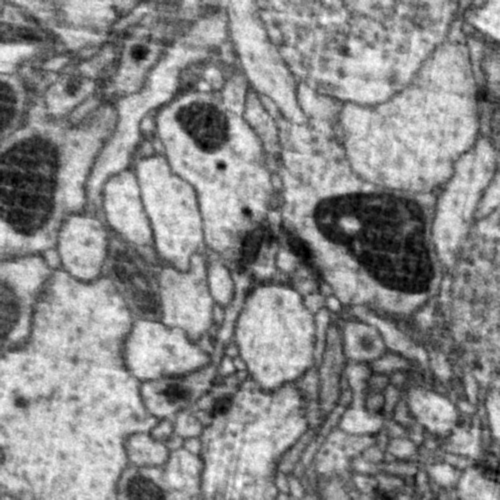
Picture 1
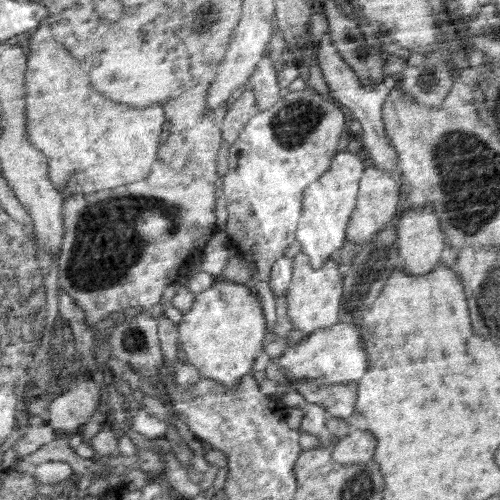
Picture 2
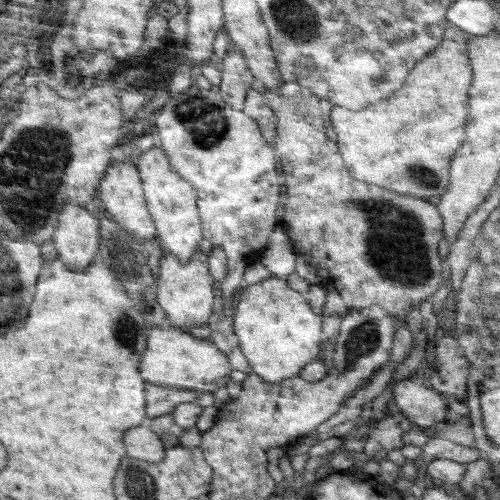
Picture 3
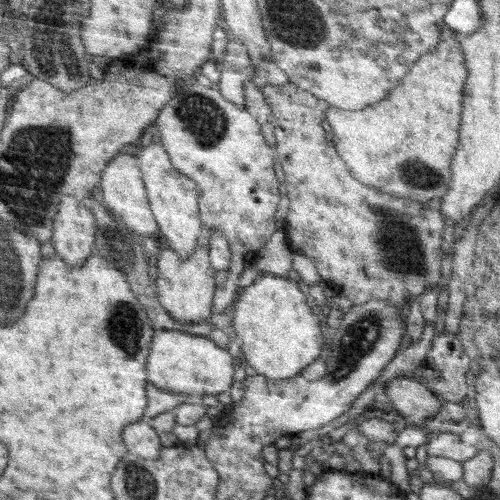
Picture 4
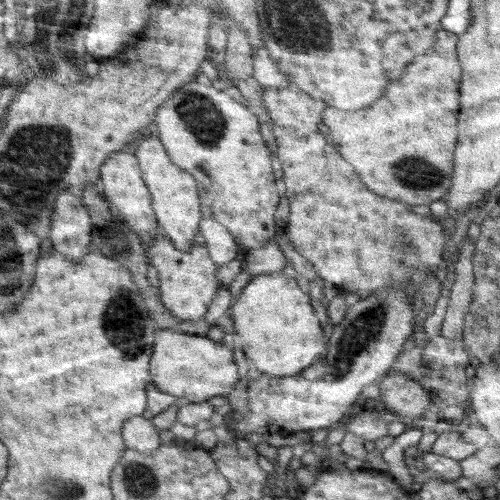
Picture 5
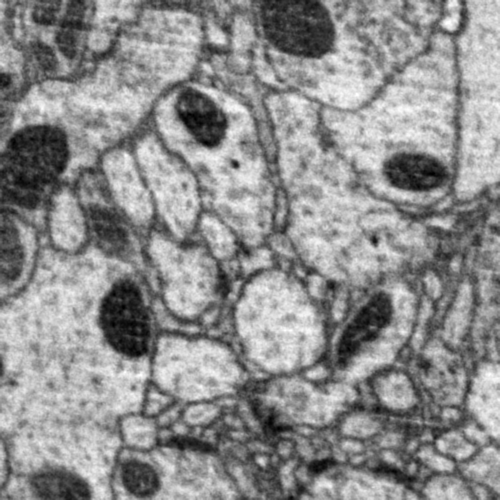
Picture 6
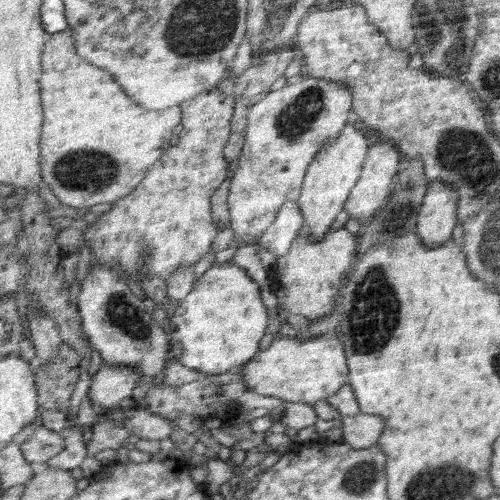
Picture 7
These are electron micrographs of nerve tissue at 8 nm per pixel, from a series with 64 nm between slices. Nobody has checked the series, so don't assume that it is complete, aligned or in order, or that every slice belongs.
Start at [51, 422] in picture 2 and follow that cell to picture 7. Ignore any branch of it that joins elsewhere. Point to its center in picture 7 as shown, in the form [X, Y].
[111, 385]

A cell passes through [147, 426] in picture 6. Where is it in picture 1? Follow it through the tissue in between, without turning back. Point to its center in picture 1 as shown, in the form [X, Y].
[146, 451]

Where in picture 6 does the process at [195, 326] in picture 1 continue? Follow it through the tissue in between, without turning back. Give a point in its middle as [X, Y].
[191, 283]

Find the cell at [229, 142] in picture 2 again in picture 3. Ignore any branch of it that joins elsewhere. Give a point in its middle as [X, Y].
[256, 104]

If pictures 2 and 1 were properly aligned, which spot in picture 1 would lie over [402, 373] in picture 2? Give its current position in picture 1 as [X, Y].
[97, 373]

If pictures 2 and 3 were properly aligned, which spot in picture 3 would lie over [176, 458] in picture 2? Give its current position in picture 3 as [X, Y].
[323, 458]

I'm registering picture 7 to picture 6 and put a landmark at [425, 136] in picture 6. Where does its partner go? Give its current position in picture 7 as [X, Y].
[74, 136]

